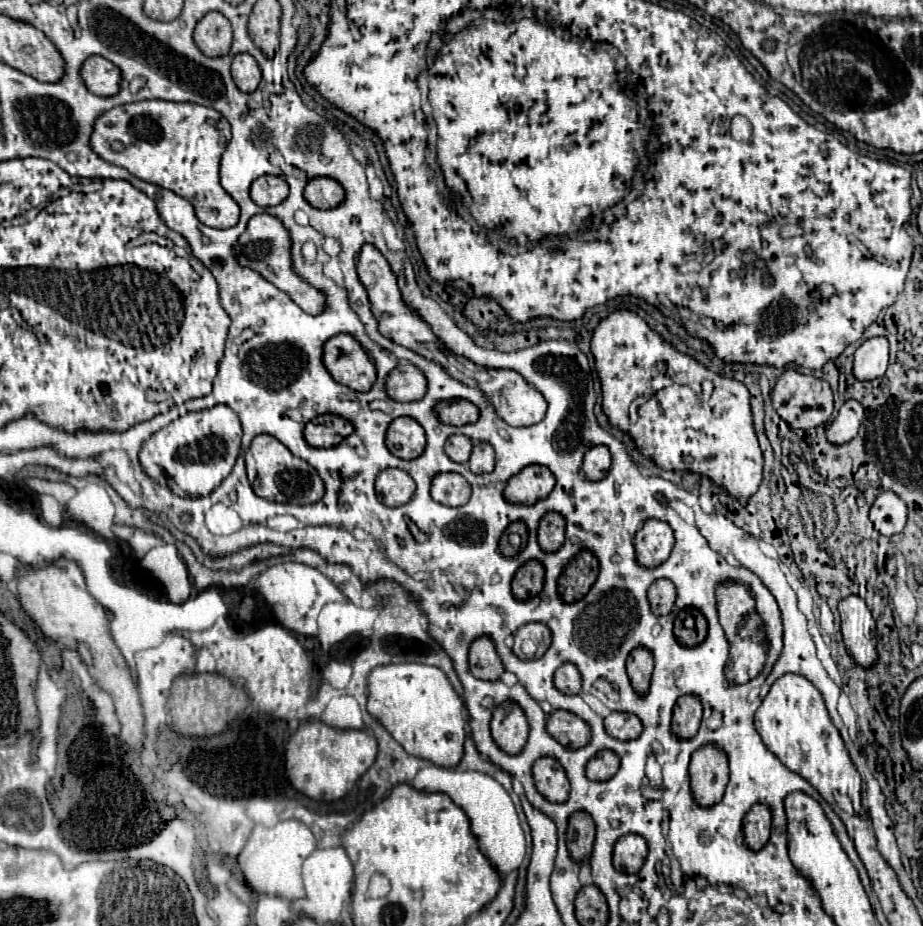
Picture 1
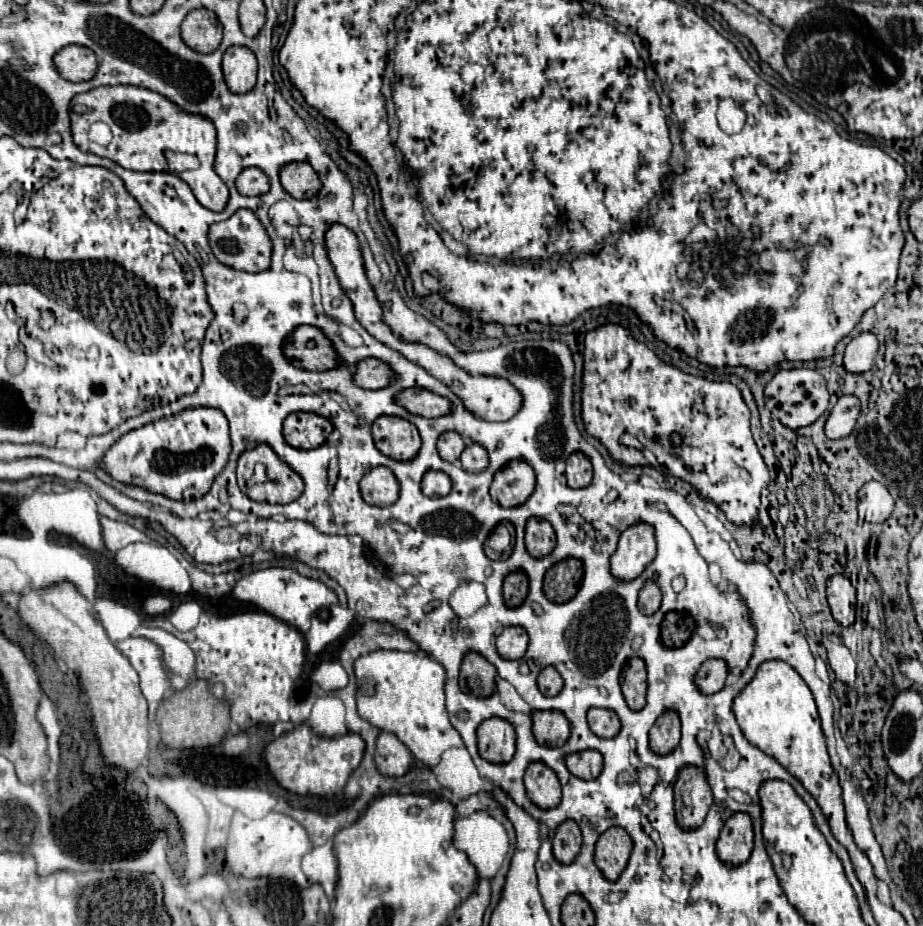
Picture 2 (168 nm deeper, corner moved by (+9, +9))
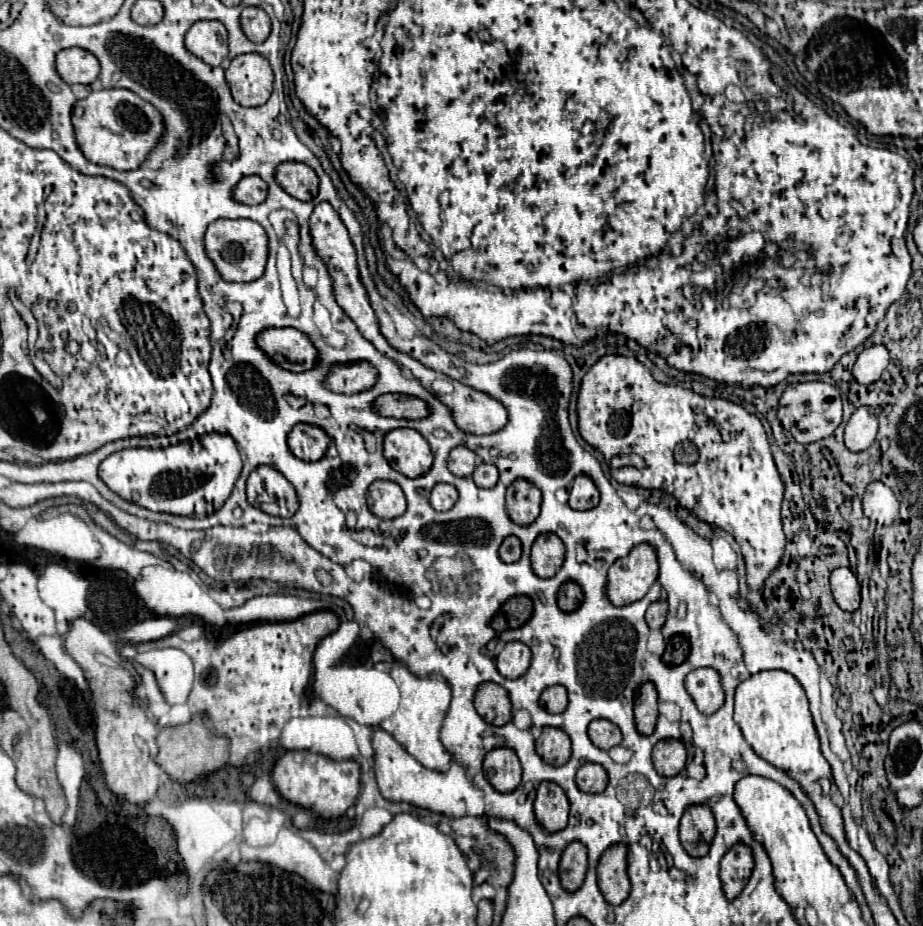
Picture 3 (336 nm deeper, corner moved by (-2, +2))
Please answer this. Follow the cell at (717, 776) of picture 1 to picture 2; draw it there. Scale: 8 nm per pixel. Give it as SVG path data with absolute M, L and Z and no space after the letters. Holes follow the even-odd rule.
M685 767L675 783L675 819L681 829L697 829L703 825L713 805L713 793L705 773L699 767Z

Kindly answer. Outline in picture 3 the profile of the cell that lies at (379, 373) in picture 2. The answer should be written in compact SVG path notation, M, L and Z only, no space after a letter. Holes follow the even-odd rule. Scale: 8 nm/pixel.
M370 362L336 364L328 374L328 388L342 394L358 394L370 390L378 380L378 372Z

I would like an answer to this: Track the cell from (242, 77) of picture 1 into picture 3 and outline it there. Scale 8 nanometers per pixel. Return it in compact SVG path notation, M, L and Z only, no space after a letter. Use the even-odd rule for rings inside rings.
M240 54L226 68L226 82L240 106L262 106L272 94L272 68L262 54Z

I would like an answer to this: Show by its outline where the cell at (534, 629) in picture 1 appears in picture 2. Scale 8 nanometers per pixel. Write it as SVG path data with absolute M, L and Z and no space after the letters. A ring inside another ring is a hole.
M505 627L495 641L497 653L503 659L511 659L511 661L521 659L525 655L527 643L529 643L529 637L527 637L525 629L521 629L521 627Z

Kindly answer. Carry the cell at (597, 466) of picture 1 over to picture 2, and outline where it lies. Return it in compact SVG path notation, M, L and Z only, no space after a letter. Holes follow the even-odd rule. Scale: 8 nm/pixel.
M573 453L567 459L567 469L565 469L565 477L567 477L567 485L573 489L581 489L587 487L591 483L591 463L583 453Z

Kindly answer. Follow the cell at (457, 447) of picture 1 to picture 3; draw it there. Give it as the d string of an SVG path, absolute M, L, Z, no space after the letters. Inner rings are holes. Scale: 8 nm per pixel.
M456 446L448 456L448 468L456 476L468 476L476 468L476 454L466 446Z

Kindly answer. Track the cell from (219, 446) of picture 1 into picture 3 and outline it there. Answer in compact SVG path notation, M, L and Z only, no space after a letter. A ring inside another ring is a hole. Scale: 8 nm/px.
M204 434L200 440L170 444L166 448L126 448L100 464L100 478L122 498L154 512L194 516L194 504L206 498L218 510L240 476L242 460L230 434Z

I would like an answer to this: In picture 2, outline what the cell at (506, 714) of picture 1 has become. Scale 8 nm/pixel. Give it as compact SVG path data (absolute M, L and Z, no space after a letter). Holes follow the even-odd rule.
M499 717L483 721L477 729L477 749L489 763L509 763L515 753L513 727Z

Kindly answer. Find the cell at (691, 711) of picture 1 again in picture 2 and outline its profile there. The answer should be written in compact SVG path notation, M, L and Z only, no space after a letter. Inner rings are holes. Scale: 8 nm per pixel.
M675 713L661 715L649 731L649 745L651 751L657 755L667 755L679 745L681 737L681 721Z

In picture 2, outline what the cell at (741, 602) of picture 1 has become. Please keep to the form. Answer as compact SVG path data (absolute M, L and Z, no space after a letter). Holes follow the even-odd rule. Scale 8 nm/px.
M709 659L709 661L705 661L699 667L699 671L695 675L695 683L697 683L697 687L699 687L701 693L711 695L711 693L721 691L721 687L725 685L727 673L729 673L729 669L727 669L725 661L721 661L721 659Z

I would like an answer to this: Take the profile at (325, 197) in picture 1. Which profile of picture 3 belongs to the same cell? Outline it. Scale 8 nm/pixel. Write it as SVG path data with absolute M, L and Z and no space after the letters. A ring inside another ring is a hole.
M284 162L276 170L276 182L294 198L310 202L318 196L318 176L302 162Z

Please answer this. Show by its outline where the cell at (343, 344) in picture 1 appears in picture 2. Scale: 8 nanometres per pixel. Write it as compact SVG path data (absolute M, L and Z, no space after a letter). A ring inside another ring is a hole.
M311 325L295 327L289 339L285 339L283 355L299 369L327 371L337 365L337 353L321 329Z

